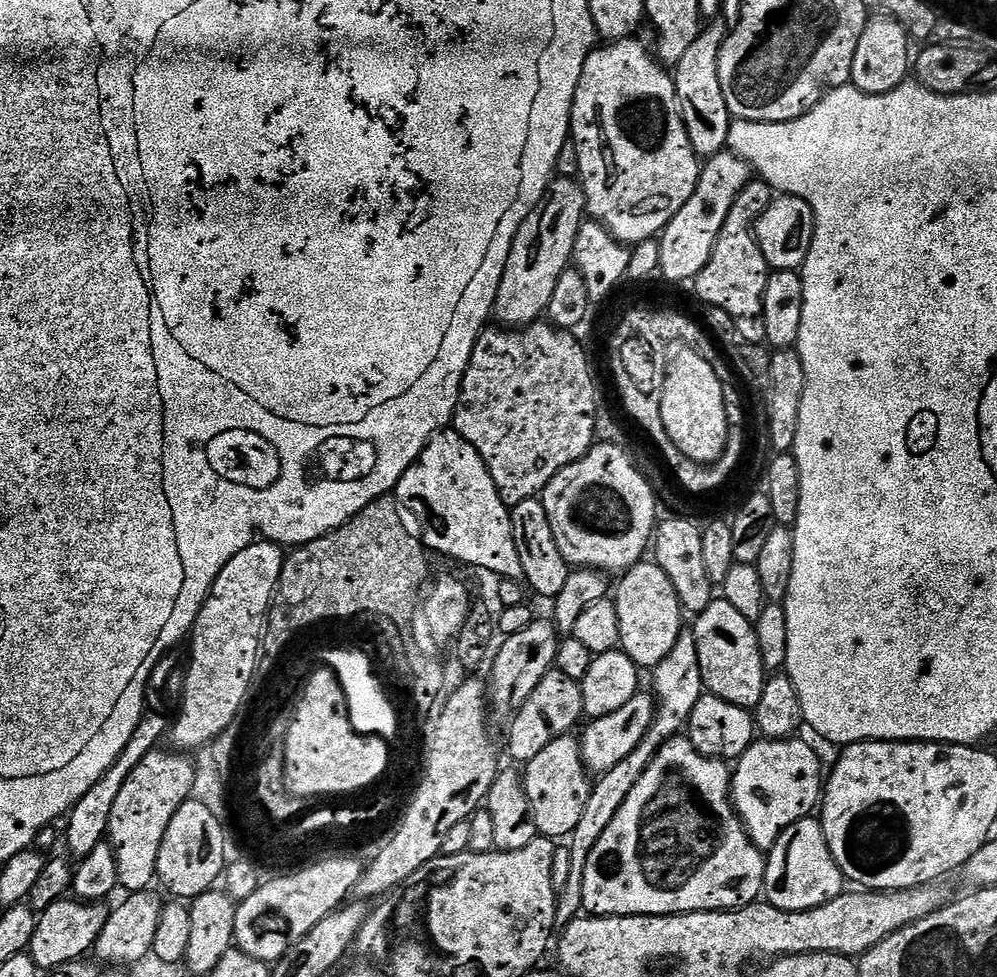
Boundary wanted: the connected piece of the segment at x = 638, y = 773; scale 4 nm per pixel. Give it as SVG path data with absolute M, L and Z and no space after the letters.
M681 631L678 642L674 642L674 650L670 650L670 654L666 654L666 658L662 658L662 662L658 662L658 666L651 669L650 676L652 676L650 692L656 702L656 717L638 749L634 750L629 758L624 758L622 762L614 766L613 770L603 773L592 787L586 810L582 814L582 821L578 822L578 826L570 837L568 846L571 850L570 877L566 886L557 895L557 925L566 926L581 915L584 906L582 885L590 851L597 845L598 838L605 833L606 827L613 821L614 814L621 808L627 794L630 794L635 783L645 773L646 766L656 757L657 750L668 740L681 735L687 729L690 714L694 706L698 706L698 698L705 695L706 689L702 678L702 666L698 662L698 642L695 631Z

